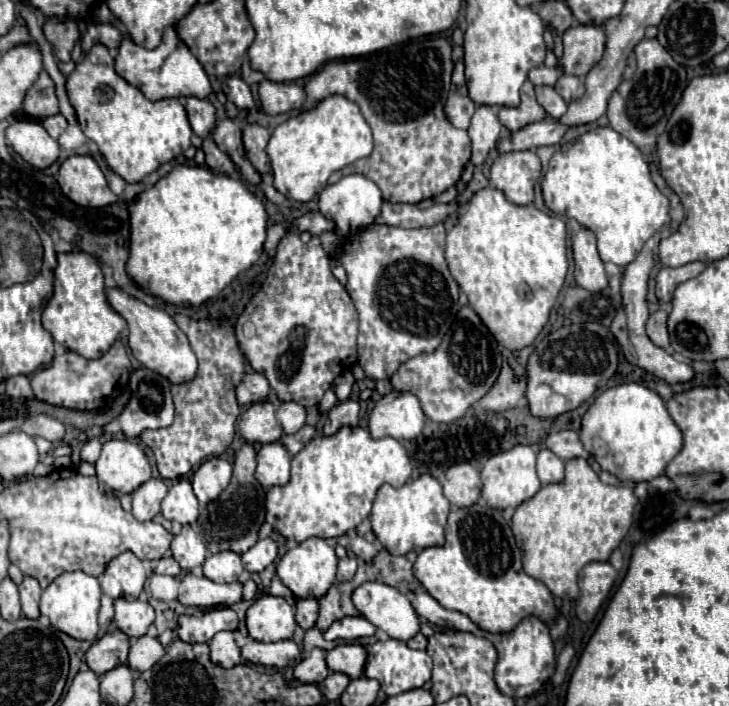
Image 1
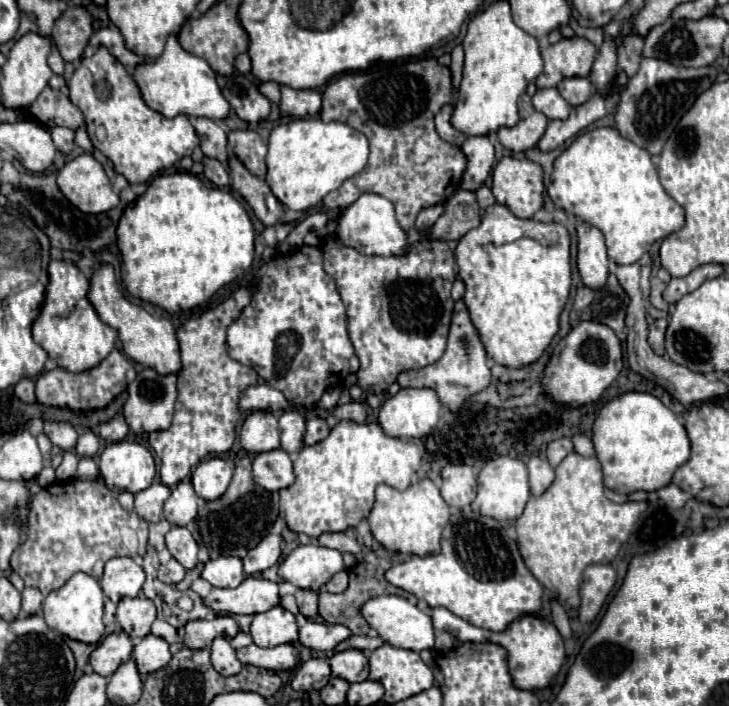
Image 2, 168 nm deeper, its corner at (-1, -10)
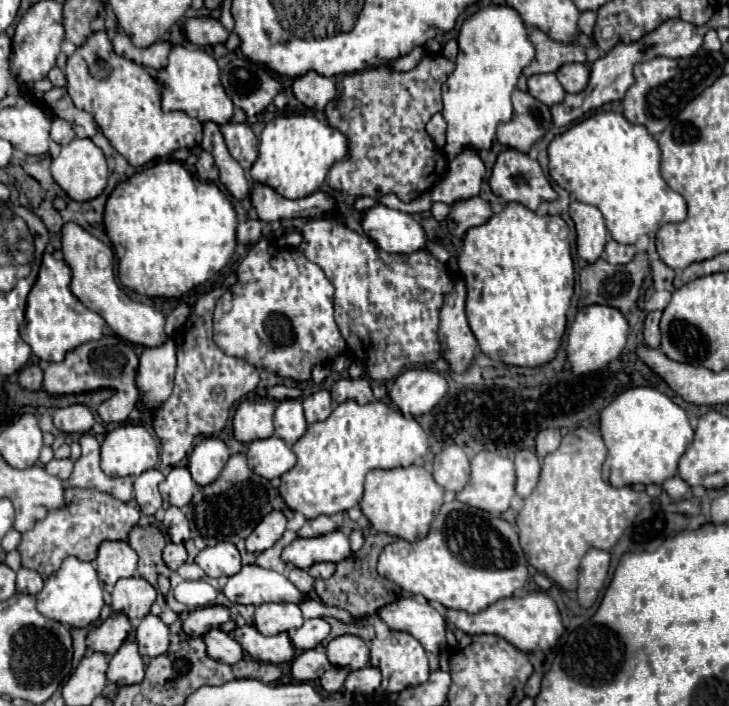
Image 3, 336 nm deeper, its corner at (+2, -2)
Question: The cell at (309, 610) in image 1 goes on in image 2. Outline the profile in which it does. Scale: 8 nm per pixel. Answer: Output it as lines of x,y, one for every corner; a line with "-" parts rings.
297,590
297,592
295,592
295,598
297,598
299,612
301,612
305,618
315,618
315,616
317,616
317,594
315,594
315,592

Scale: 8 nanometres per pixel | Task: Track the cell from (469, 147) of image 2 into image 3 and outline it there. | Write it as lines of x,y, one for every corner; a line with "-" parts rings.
464,150
464,152
460,152
454,160
450,160
446,176
444,176
430,192
424,192
422,196
418,196
418,200
412,200
410,204
406,204
406,202
400,202
394,194
386,194
382,200
374,200
374,198
362,196
355,201
353,208
356,210
368,210
372,204
382,202
382,204
388,206
388,208
414,214
414,212
426,212
426,210
430,210
430,204
432,204
432,202
438,202
438,200
440,200
440,202
446,202
446,204
450,206
450,204
454,204
454,202
458,202
458,200
468,200
468,198
472,198
472,196
478,196
480,186
482,186
482,176
484,176
484,172
486,172
486,168
484,168
478,152
474,152
474,150

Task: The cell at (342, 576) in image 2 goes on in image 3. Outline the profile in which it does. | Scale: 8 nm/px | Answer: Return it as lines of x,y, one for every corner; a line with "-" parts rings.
318,562
318,564
312,564
308,568
308,574
312,578
330,578
334,574
334,570
336,570
336,564
332,564
332,562

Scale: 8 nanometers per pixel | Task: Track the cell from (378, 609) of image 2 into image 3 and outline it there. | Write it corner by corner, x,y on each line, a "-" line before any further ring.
398,598
382,606
378,616
392,630
412,634
426,652
438,654
446,648
446,618
418,598

